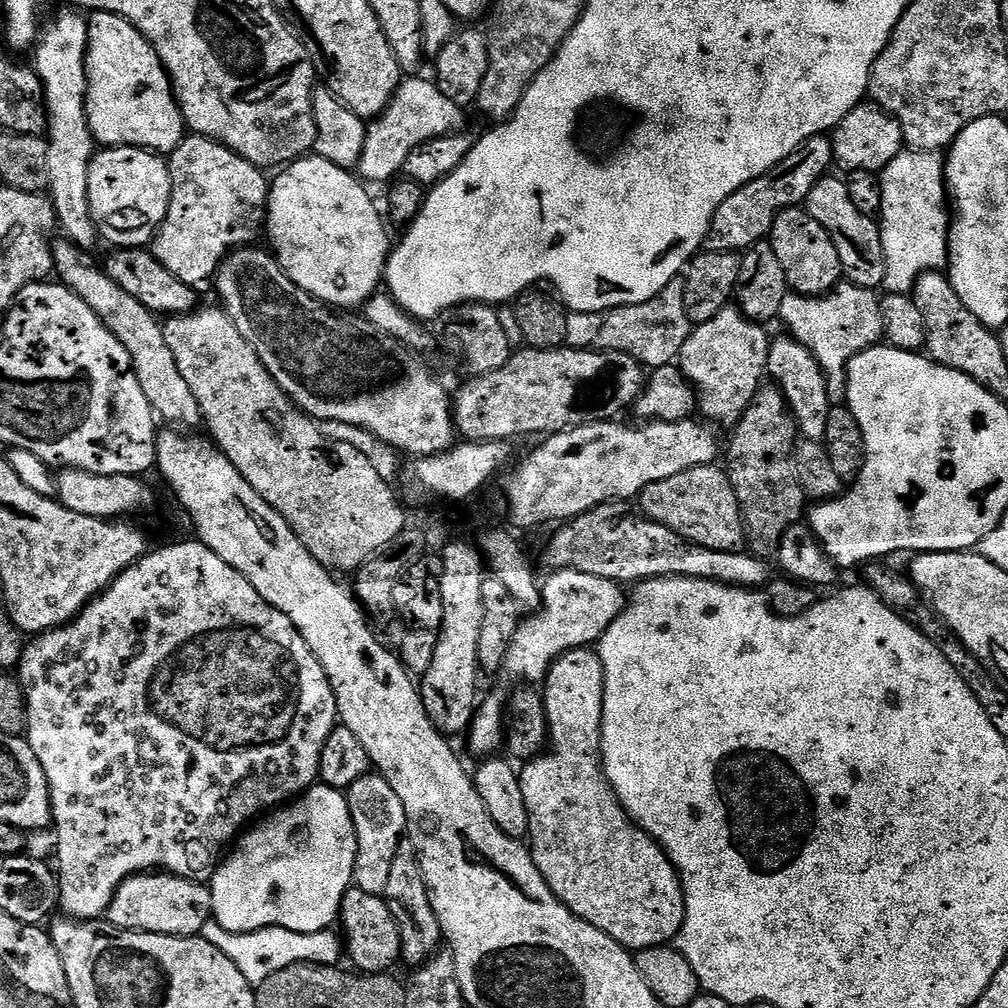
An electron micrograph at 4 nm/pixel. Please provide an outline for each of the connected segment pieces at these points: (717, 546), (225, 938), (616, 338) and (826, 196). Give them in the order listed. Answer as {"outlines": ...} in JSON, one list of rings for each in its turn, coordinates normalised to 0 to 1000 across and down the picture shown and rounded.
{"outlines":[[[[710,460],[677,466],[677,470],[669,470],[669,474],[657,474],[657,478],[641,482],[633,493],[633,504],[644,516],[665,522],[665,526],[692,542],[721,548],[739,547],[739,523],[732,494],[721,467]]],[[[211,911],[207,913],[200,928],[203,933],[216,938],[216,942],[220,942],[220,946],[224,946],[224,950],[228,950],[228,954],[232,954],[232,958],[236,958],[236,962],[240,962],[246,975],[251,978],[264,974],[264,970],[268,970],[268,966],[289,956],[332,957],[334,955],[335,929],[329,923],[300,927],[271,919],[255,925],[229,925]]],[[[666,278],[649,296],[636,302],[619,302],[608,306],[597,319],[591,345],[600,349],[625,351],[640,366],[656,365],[668,360],[674,354],[681,335],[687,330],[688,322],[681,312],[681,292],[679,279]]],[[[828,173],[816,175],[812,185],[804,188],[800,208],[804,216],[813,221],[819,232],[823,232],[825,245],[831,248],[831,254],[837,265],[840,281],[850,282],[853,286],[872,287],[879,276],[879,252],[875,248],[873,223],[866,215],[855,212],[851,204],[847,204],[840,178],[833,176],[832,179]]]]}

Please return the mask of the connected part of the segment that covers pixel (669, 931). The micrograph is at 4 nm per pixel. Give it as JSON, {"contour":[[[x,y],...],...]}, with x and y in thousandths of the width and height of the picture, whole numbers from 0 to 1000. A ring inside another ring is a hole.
{"contour":[[[574,645],[561,648],[556,654],[549,657],[544,672],[538,679],[540,692],[540,705],[544,708],[544,729],[546,731],[546,744],[523,755],[515,763],[518,776],[518,792],[522,792],[522,804],[526,808],[526,819],[523,832],[526,834],[526,844],[538,871],[546,879],[546,883],[563,902],[573,911],[585,915],[585,919],[593,919],[597,927],[605,927],[609,935],[628,945],[636,944],[639,940],[648,940],[654,937],[666,938],[675,928],[675,920],[679,917],[679,880],[675,877],[675,867],[659,842],[645,827],[641,827],[624,812],[622,804],[615,798],[611,786],[607,783],[601,768],[599,756],[595,748],[597,740],[597,708],[599,707],[599,662],[594,650],[587,645]]]}

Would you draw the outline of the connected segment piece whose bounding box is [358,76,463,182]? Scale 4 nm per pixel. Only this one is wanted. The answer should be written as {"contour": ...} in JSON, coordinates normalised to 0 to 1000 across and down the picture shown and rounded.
{"contour":[[[419,75],[400,78],[380,114],[365,123],[356,174],[362,180],[388,180],[398,172],[407,149],[412,145],[453,130],[457,126],[458,111],[457,104],[447,101],[442,93],[435,89],[432,80],[421,79]]]}

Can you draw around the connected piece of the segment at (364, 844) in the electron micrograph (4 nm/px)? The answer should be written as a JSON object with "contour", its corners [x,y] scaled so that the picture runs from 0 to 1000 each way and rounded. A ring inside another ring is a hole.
{"contour":[[[368,766],[348,778],[343,784],[348,812],[351,813],[353,829],[352,863],[350,878],[363,887],[380,888],[387,871],[388,856],[394,839],[404,824],[403,808],[395,788],[384,773],[376,767]]]}

